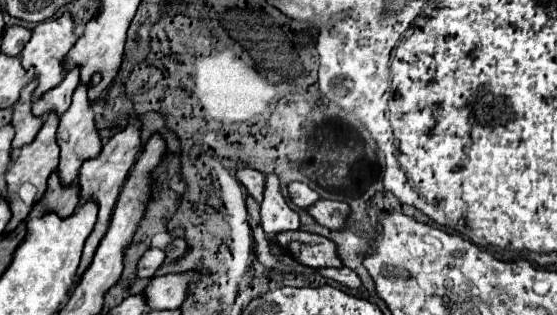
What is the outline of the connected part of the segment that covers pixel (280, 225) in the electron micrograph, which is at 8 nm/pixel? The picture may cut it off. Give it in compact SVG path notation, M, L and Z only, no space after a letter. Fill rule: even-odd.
M275 173L267 175L265 199L261 203L261 225L267 235L299 229L299 215L287 205L287 199L281 193L279 175Z

